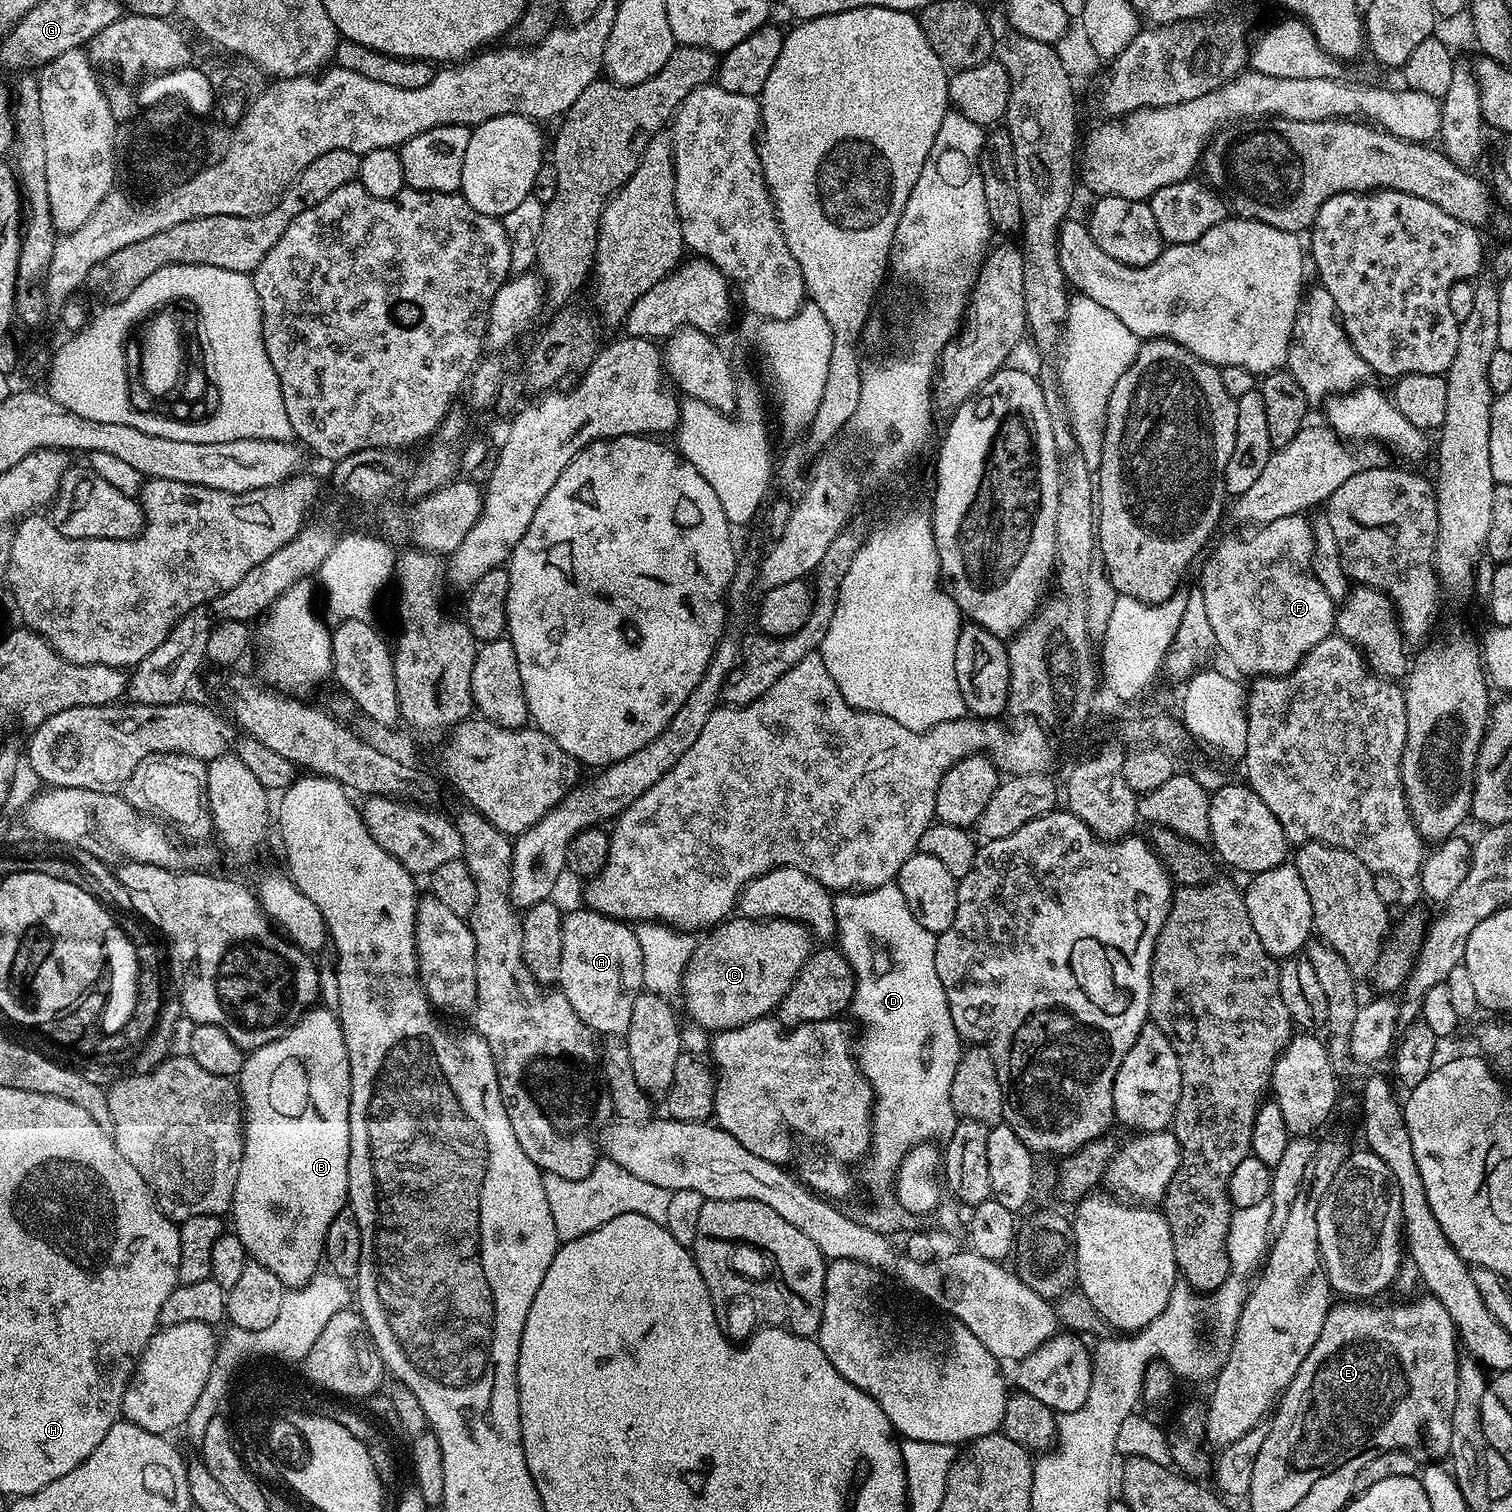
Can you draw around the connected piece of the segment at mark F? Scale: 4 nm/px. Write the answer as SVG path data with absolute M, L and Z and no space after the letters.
M1303 515L1278 518L1257 527L1249 540L1222 541L1216 553L1205 559L1198 586L1206 602L1210 630L1214 630L1217 649L1228 656L1245 677L1287 676L1300 665L1307 652L1318 646L1318 642L1333 635L1338 608L1312 573L1314 538L1311 523L1304 519Z

